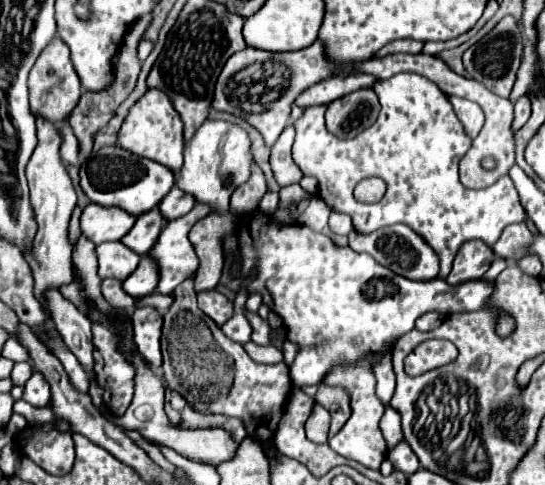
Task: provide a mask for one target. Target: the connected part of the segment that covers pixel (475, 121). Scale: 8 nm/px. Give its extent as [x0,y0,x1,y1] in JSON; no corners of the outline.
[449,95,485,139]

